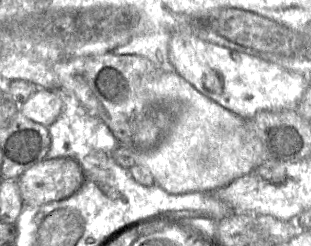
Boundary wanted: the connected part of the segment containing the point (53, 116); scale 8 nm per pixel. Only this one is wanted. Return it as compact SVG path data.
M38 88L25 103L19 104L20 111L28 119L49 127L60 116L63 97L59 90Z

